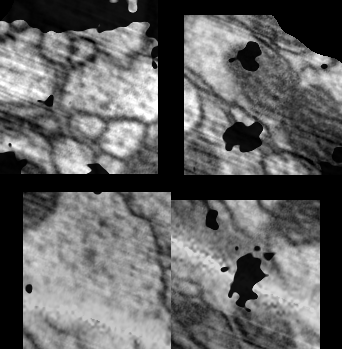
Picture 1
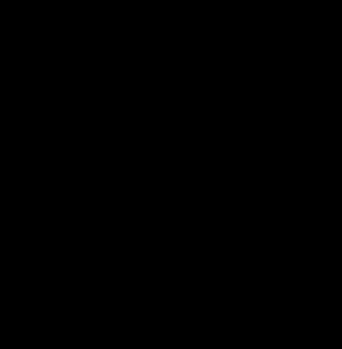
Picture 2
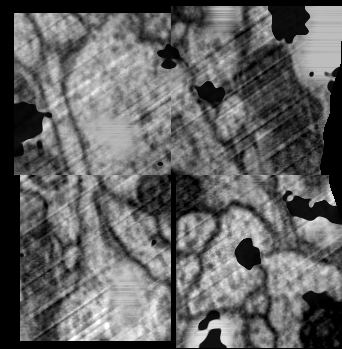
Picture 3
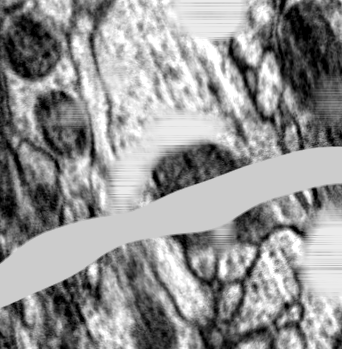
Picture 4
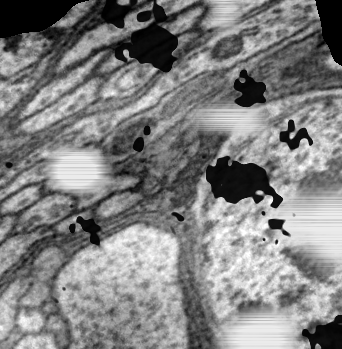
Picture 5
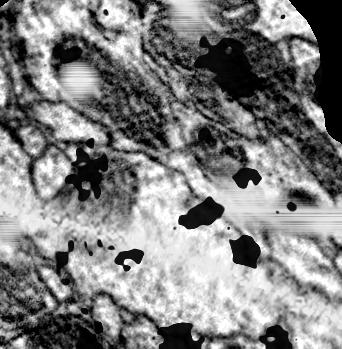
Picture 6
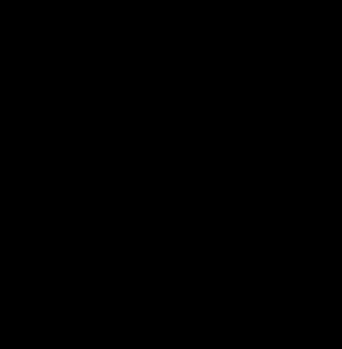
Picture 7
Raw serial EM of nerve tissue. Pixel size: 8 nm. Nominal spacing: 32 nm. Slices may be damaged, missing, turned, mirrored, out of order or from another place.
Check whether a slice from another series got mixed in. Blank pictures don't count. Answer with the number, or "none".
5

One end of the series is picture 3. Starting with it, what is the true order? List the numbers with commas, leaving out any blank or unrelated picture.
3, 4, 1, 6

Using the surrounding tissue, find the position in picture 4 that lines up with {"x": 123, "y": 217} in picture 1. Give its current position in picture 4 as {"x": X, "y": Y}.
{"x": 224, "y": 63}

